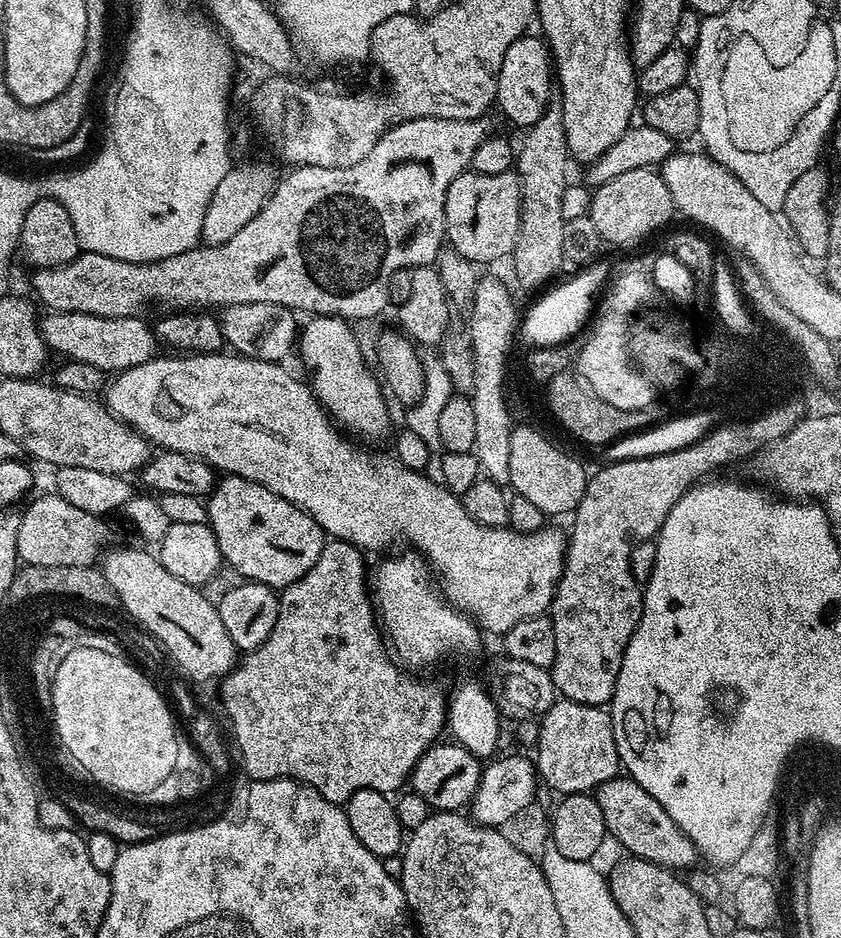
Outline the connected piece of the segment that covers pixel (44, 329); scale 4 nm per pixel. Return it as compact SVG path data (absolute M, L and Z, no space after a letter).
M48 312L40 320L40 335L53 353L61 352L61 357L78 362L90 362L105 374L115 374L130 370L130 366L142 366L142 362L154 360L158 355L158 341L155 331L139 315L126 318L98 318L98 314L78 314L77 312Z

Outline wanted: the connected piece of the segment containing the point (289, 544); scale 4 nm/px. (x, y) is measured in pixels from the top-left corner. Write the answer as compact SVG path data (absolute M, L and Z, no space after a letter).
M224 474L215 481L206 497L207 524L212 527L223 563L237 572L237 577L253 580L277 590L289 588L322 554L326 534L294 502L286 502L274 490L241 476Z

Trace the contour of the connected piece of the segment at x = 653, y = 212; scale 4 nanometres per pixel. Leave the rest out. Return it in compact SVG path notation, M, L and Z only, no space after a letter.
M639 168L618 174L610 182L599 185L592 193L591 218L605 245L617 244L624 248L636 244L643 236L656 232L674 216L670 190L656 168Z

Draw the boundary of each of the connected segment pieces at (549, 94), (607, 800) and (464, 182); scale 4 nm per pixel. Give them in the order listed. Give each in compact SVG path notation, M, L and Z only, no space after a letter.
M525 34L510 42L510 50L502 58L502 70L498 74L496 91L497 109L504 111L504 116L520 130L526 130L548 109L548 101L554 96L554 61L547 43L539 35Z
M621 774L610 782L600 785L595 789L594 795L598 806L602 806L604 821L608 827L608 836L616 839L625 849L627 855L636 856L639 860L649 860L663 868L681 870L680 868L692 868L698 861L698 853L694 842L666 814L658 802L638 782L634 782L631 776Z
M509 170L502 174L464 172L446 190L444 235L450 248L473 265L492 264L511 257L520 229L520 177Z

